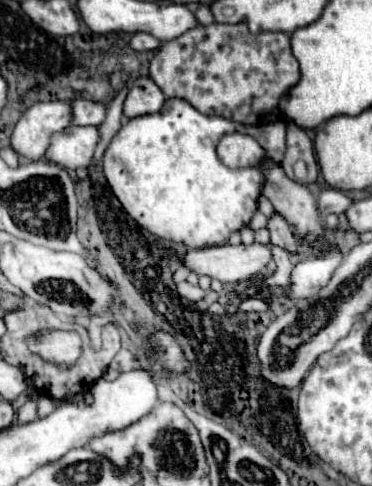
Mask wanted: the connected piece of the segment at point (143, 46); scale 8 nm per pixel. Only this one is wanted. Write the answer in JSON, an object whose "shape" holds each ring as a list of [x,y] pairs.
{"shape":[[[137,32],[137,34],[133,34],[129,46],[131,46],[133,50],[143,52],[143,50],[155,50],[155,48],[159,48],[161,42],[159,42],[155,36],[147,34],[147,32]]]}

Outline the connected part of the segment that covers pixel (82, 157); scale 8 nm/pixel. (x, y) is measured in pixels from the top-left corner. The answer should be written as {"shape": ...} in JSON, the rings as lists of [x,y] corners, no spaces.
{"shape":[[[69,126],[63,132],[51,136],[51,144],[45,158],[53,164],[63,164],[67,170],[89,166],[93,150],[99,142],[99,130],[95,126]]]}

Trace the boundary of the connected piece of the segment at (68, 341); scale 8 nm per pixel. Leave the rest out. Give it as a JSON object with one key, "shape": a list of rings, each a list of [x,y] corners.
{"shape":[[[47,332],[33,336],[29,346],[43,360],[55,362],[57,366],[71,366],[81,354],[81,338],[77,332]]]}

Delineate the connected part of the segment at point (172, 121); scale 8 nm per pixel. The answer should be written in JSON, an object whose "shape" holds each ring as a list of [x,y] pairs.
{"shape":[[[167,98],[161,112],[151,116],[131,118],[119,134],[113,136],[109,148],[103,154],[103,172],[113,190],[113,194],[123,204],[125,212],[151,234],[181,242],[187,248],[207,248],[227,244],[233,232],[239,232],[249,224],[253,214],[257,212],[257,198],[261,196],[261,188],[265,182],[265,174],[259,168],[249,170],[231,170],[217,158],[217,144],[225,132],[243,132],[257,138],[259,144],[267,150],[269,158],[281,164],[285,154],[285,122],[273,122],[263,126],[247,126],[235,124],[233,120],[221,116],[205,116],[199,110],[191,108],[187,100]]]}

